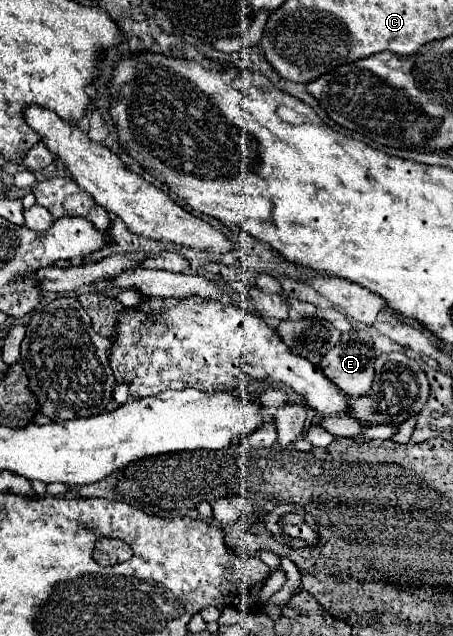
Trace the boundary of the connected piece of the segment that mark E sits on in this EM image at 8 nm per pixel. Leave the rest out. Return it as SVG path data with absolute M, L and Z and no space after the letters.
M351 325L351 329L343 331L341 343L337 347L333 347L331 351L327 351L327 355L323 355L319 367L323 369L323 373L347 395L347 397L359 397L359 395L367 395L367 391L371 391L371 383L373 383L373 361L375 361L375 351L369 345L369 341L363 341L363 331L353 331L355 327Z

